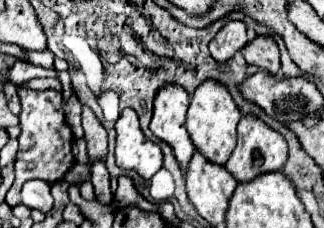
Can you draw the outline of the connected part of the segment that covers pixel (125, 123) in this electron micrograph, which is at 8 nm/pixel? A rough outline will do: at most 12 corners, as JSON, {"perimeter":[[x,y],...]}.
{"perimeter":[[135,110],[115,124],[115,162],[149,180],[161,148],[145,140]]}

